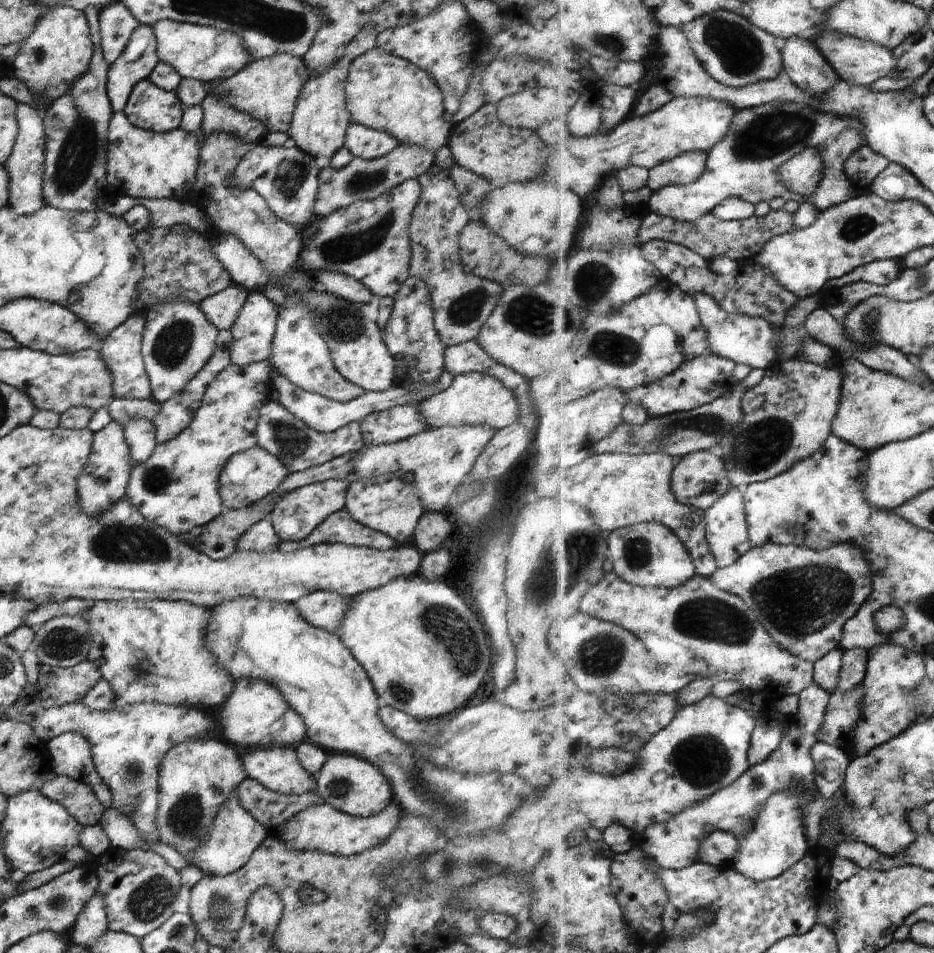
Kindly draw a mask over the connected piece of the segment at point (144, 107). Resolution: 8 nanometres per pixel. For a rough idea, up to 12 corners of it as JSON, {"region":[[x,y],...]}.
{"region":[[146,79],[121,114],[139,129],[180,127],[185,109],[173,91]]}

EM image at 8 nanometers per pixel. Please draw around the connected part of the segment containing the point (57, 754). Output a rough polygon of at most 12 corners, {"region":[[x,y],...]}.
{"region":[[77,732],[44,743],[55,775],[85,781],[103,809],[111,792]]}

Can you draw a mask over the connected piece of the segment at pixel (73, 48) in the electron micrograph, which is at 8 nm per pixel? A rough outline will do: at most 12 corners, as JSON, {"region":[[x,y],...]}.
{"region":[[53,6],[17,43],[12,76],[51,98],[87,72],[82,11]]}

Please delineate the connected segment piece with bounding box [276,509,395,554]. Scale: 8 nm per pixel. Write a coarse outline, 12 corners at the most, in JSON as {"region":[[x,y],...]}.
{"region":[[345,509],[327,516],[302,541],[280,541],[278,552],[317,544],[371,550],[395,547]]}

